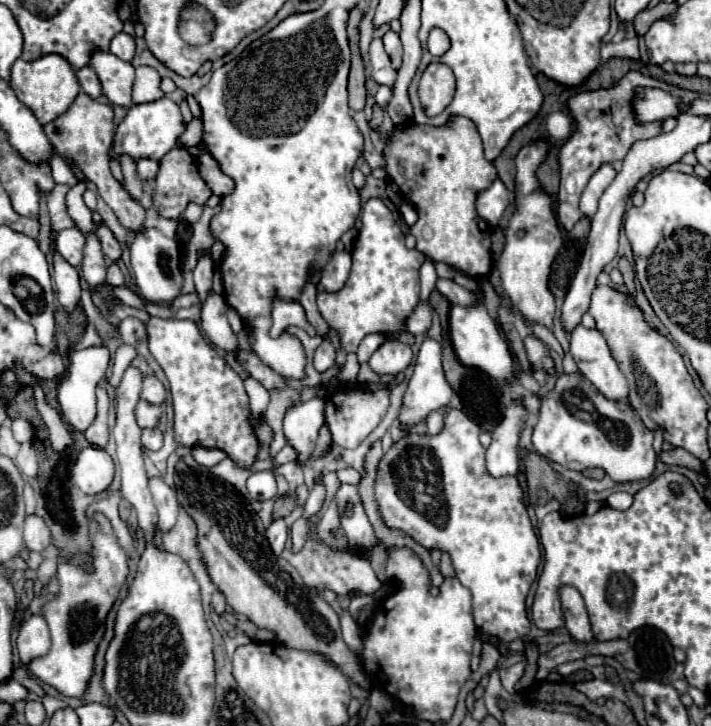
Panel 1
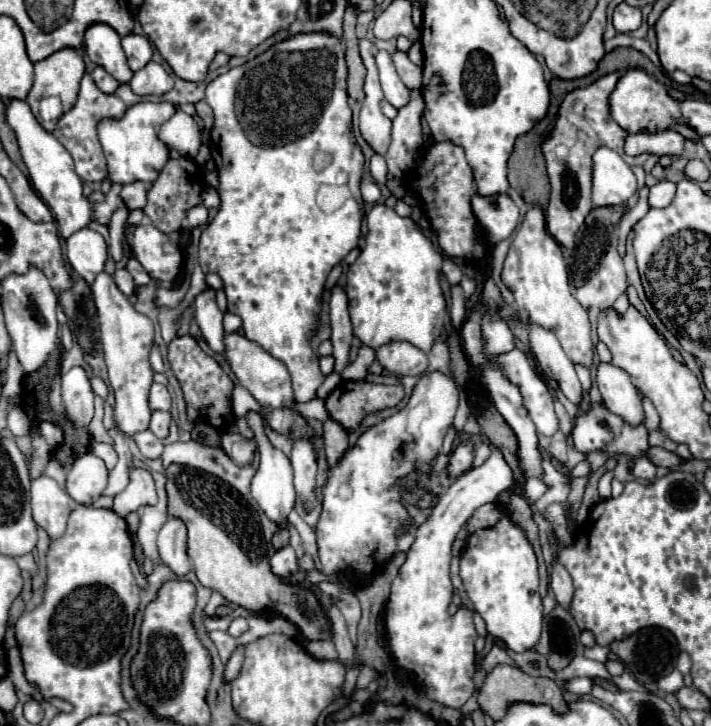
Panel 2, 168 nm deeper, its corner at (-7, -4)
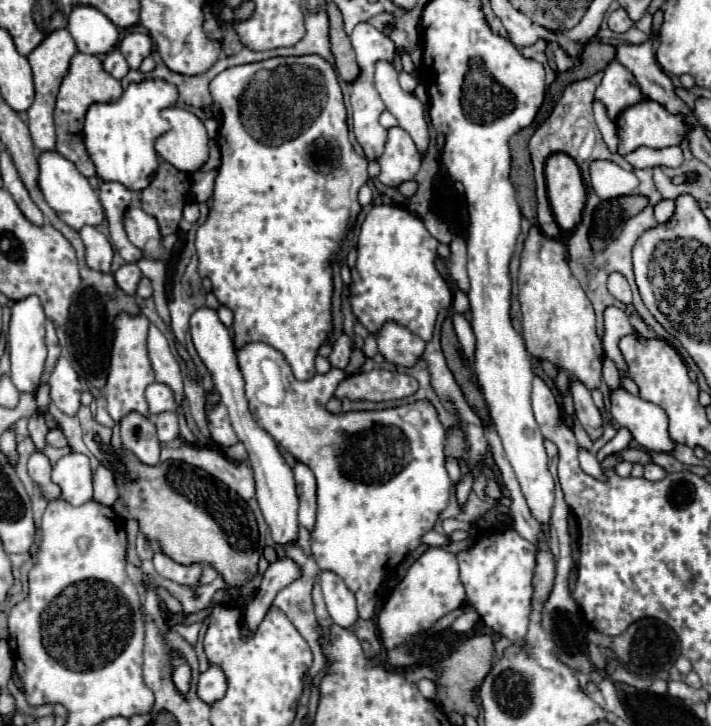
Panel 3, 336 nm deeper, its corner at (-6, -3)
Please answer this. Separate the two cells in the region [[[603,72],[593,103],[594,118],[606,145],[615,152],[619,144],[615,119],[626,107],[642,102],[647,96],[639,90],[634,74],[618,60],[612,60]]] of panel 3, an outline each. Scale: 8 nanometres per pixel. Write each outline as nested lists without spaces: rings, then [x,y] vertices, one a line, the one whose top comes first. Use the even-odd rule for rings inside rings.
[[[612,60],[603,71],[604,77],[595,93],[595,101],[605,106],[608,118],[615,122],[626,107],[647,99],[639,90],[634,74],[630,73],[618,60]]]
[[[594,101],[593,109],[596,125],[598,125],[598,129],[600,133],[602,133],[606,145],[608,145],[610,151],[617,151],[619,139],[615,122],[612,122],[612,120],[608,118],[605,106],[603,106],[602,103]]]

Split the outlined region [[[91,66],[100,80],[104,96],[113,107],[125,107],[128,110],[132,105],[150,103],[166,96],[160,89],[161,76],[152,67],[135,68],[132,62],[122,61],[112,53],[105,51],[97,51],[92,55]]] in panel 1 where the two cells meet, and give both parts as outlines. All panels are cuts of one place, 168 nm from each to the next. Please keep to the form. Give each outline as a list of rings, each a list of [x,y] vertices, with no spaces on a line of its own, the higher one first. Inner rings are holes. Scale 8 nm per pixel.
[[[97,51],[92,55],[91,66],[100,80],[102,91],[111,106],[130,109],[135,105],[132,99],[135,81],[135,67],[132,62],[122,61],[110,52]]]
[[[152,67],[135,68],[135,81],[132,91],[134,104],[150,103],[166,96],[160,89],[161,76]]]

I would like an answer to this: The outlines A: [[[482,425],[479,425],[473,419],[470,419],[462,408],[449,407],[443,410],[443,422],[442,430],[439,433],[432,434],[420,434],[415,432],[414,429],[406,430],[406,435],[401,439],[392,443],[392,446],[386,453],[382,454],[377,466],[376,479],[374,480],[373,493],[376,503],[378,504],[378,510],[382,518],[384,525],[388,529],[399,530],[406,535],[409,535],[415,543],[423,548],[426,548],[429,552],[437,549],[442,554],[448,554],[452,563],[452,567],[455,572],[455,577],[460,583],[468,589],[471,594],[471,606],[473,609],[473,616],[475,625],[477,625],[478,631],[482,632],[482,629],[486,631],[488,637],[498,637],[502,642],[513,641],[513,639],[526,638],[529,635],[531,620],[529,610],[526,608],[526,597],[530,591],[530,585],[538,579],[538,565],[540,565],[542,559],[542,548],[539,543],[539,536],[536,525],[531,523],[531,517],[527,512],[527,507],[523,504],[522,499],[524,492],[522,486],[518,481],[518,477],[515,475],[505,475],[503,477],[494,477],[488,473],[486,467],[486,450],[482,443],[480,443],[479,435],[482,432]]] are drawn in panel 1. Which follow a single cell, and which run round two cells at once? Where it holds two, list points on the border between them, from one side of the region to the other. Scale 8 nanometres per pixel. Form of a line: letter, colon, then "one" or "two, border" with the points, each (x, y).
A: one

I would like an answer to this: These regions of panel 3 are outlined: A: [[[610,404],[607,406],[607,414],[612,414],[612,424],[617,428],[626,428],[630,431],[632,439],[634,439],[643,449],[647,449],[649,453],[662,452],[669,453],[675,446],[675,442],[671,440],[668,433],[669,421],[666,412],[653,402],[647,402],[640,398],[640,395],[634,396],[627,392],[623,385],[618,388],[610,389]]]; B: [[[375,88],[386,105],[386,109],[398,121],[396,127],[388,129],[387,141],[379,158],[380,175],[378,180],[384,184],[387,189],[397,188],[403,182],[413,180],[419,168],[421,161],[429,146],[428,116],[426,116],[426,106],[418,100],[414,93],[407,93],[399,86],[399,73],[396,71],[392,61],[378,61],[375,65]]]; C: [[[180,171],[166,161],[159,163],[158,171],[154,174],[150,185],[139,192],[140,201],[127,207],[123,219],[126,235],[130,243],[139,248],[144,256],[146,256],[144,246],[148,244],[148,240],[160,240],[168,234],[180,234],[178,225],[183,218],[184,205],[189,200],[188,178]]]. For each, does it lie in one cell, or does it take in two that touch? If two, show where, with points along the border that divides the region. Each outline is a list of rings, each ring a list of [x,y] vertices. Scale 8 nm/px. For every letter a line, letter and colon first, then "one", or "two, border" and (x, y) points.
A: one
B: two, border (398, 125), (411, 137), (417, 150), (422, 155)
C: two, border (137, 203), (155, 220), (159, 233), (163, 236)

